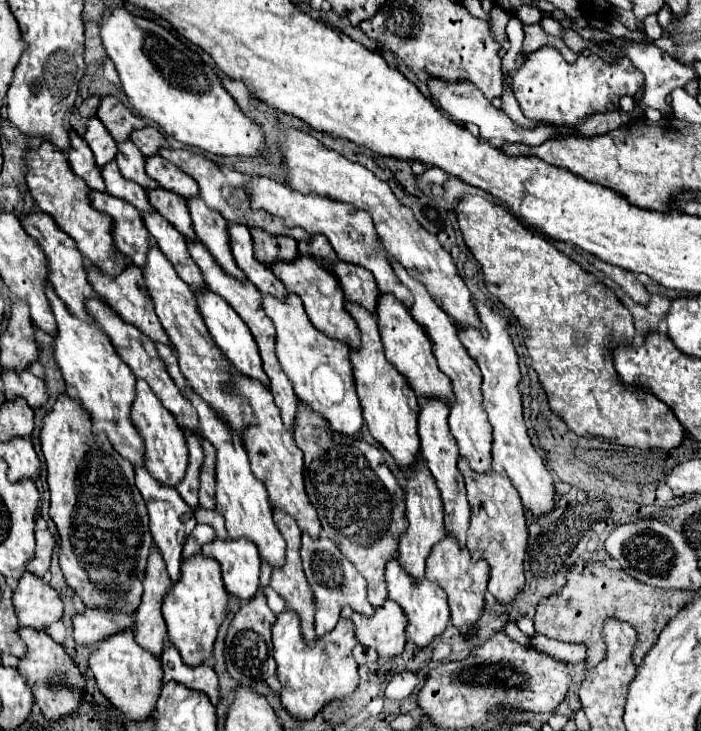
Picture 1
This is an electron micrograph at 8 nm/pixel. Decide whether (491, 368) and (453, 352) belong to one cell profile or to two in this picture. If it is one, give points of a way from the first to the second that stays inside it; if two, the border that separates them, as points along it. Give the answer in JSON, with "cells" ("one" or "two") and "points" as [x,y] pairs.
{"cells":"two","points":[[457,327],[459,341],[463,343],[466,352],[471,355],[472,360],[479,364],[479,369],[482,373],[482,404],[490,423]]}

